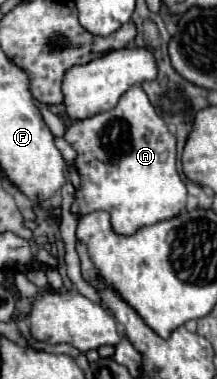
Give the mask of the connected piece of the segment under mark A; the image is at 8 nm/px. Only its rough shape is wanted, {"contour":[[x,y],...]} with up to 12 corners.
{"contour":[[141,86],[71,122],[73,214],[123,236],[185,210],[175,136]]}

